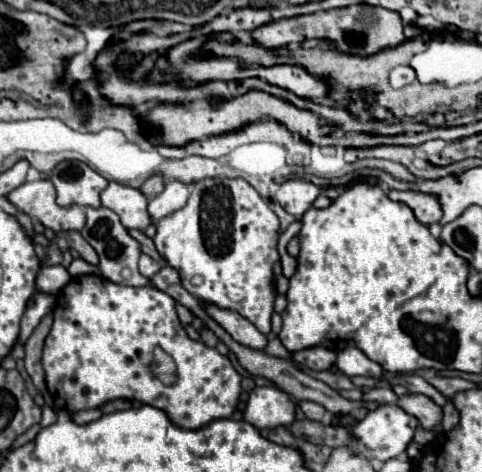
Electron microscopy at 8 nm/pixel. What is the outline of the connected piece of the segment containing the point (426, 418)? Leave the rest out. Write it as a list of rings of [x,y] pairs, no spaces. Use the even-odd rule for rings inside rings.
[[[407,394],[407,396],[401,396],[399,402],[397,402],[403,410],[407,410],[409,414],[417,416],[421,426],[425,430],[435,430],[437,424],[441,424],[441,418],[443,418],[443,408],[437,406],[431,398],[423,396],[423,394]]]

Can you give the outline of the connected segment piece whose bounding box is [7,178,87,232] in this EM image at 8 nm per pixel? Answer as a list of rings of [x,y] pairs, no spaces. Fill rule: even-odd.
[[[49,178],[25,182],[15,188],[7,198],[17,206],[17,210],[37,218],[43,226],[53,232],[61,230],[81,230],[85,224],[85,208],[73,204],[71,208],[63,208],[55,202],[55,186]]]

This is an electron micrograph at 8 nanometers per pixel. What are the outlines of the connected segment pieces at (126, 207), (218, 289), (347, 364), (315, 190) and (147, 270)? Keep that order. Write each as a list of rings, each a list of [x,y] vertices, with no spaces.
[[[109,182],[109,186],[101,192],[101,202],[119,214],[125,228],[145,230],[153,222],[147,212],[149,198],[139,188]]]
[[[205,178],[193,184],[189,202],[185,208],[157,220],[155,246],[163,254],[169,266],[177,268],[183,286],[197,296],[201,302],[213,302],[219,308],[235,310],[251,320],[259,332],[271,332],[271,314],[275,302],[275,280],[273,266],[279,262],[277,240],[279,240],[279,218],[269,208],[269,202],[243,178]]]
[[[347,346],[345,350],[339,350],[335,364],[345,376],[383,376],[383,368],[377,362],[369,360],[357,346]]]
[[[295,178],[295,180],[287,180],[285,184],[279,186],[279,192],[275,196],[275,200],[293,216],[303,216],[313,200],[321,194],[321,188],[307,182],[307,180],[301,180],[301,178]]]
[[[141,254],[141,258],[139,258],[139,272],[143,274],[143,276],[153,276],[153,274],[157,274],[159,270],[161,270],[161,262],[157,262],[157,260],[153,260],[151,256],[147,256],[147,254]]]

